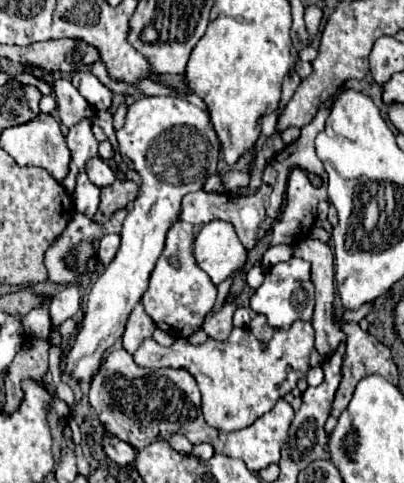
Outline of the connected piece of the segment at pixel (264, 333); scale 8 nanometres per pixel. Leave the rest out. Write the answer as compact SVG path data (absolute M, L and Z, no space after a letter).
M255 314L255 316L251 318L249 328L251 328L251 332L257 336L259 342L269 342L269 338L273 336L273 328L271 328L271 326L265 322L265 318L259 316L259 314Z

